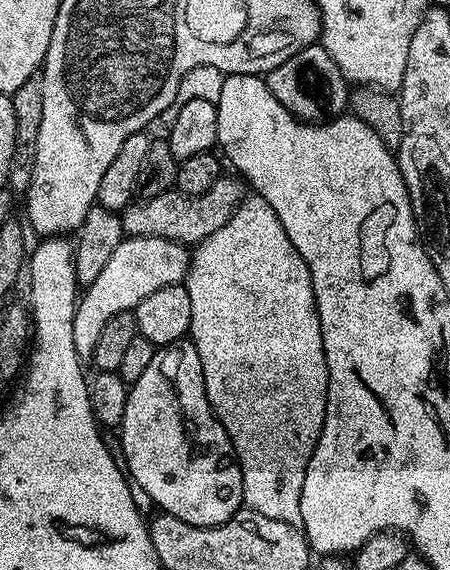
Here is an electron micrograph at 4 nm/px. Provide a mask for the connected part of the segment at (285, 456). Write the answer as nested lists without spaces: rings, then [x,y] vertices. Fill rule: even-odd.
[[[251,195],[248,201],[247,198],[240,200],[234,215],[227,220],[225,227],[217,227],[213,235],[209,235],[190,250],[185,284],[189,291],[191,308],[189,340],[197,347],[197,359],[201,359],[201,371],[211,410],[215,413],[215,418],[225,427],[231,446],[235,448],[235,457],[239,460],[243,480],[243,505],[257,515],[265,515],[265,519],[281,519],[281,523],[299,527],[301,526],[299,500],[305,479],[305,467],[317,447],[319,432],[325,423],[327,406],[327,364],[321,343],[321,319],[317,315],[309,267],[305,259],[301,259],[297,247],[289,243],[289,235],[285,235],[285,227],[281,227],[281,219],[277,219],[273,207],[269,207],[269,203],[265,203],[262,197]]]

